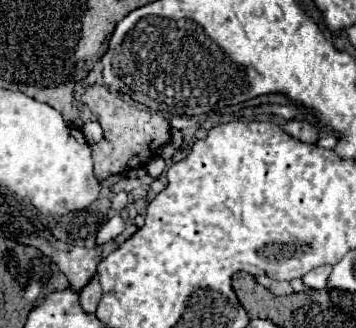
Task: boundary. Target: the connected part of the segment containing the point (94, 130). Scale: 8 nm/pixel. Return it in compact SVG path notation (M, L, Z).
M89 121L89 123L83 125L83 135L85 135L85 139L89 143L95 143L95 141L99 141L103 137L103 129L101 129L101 125L97 121Z

